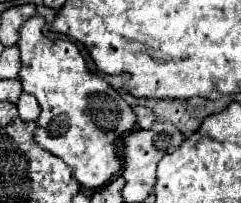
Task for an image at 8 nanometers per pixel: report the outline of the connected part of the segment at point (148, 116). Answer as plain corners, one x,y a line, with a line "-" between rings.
134,107
134,113
136,113
136,125
140,129
148,129
156,121
156,115
146,107

